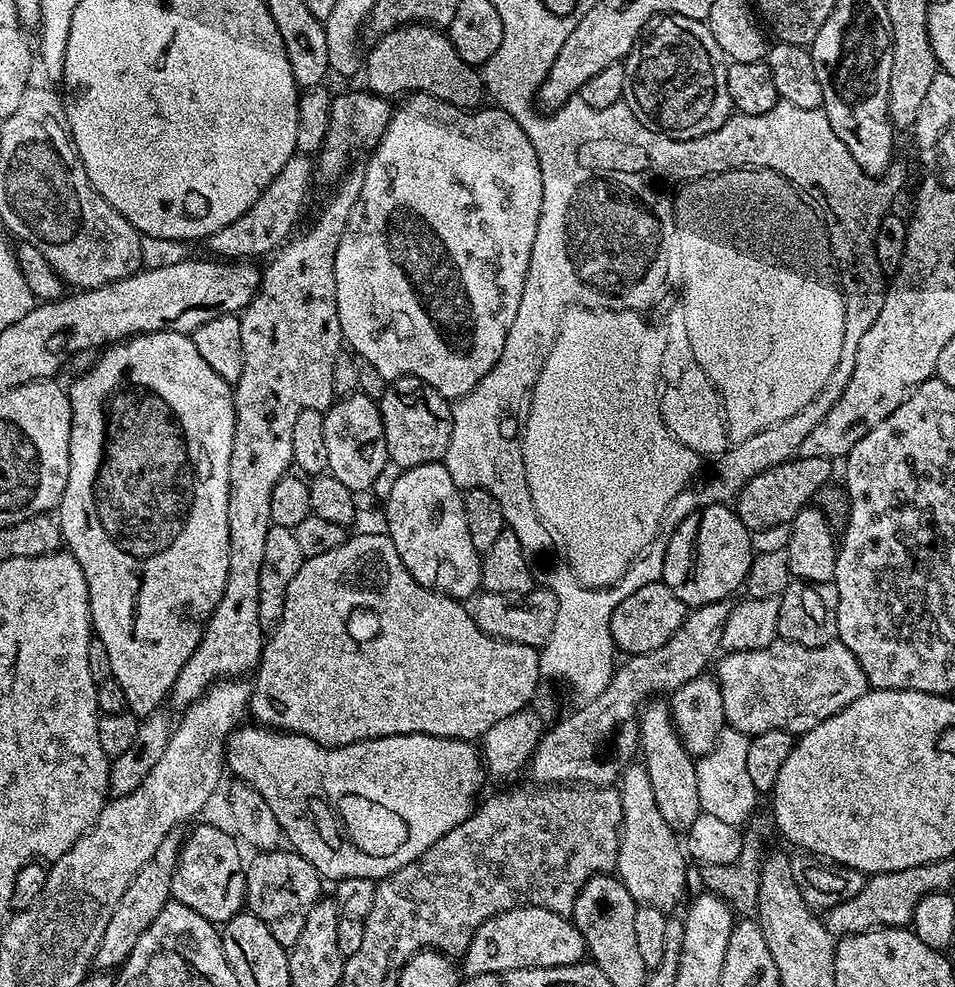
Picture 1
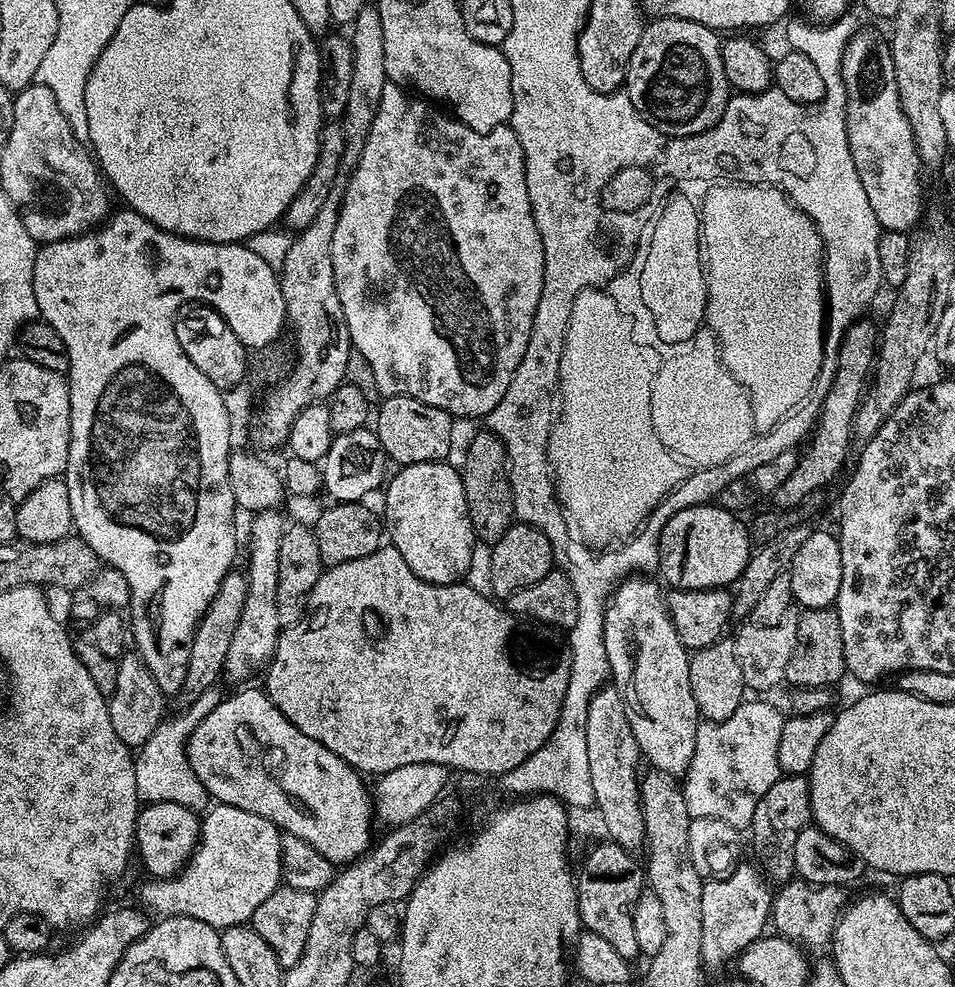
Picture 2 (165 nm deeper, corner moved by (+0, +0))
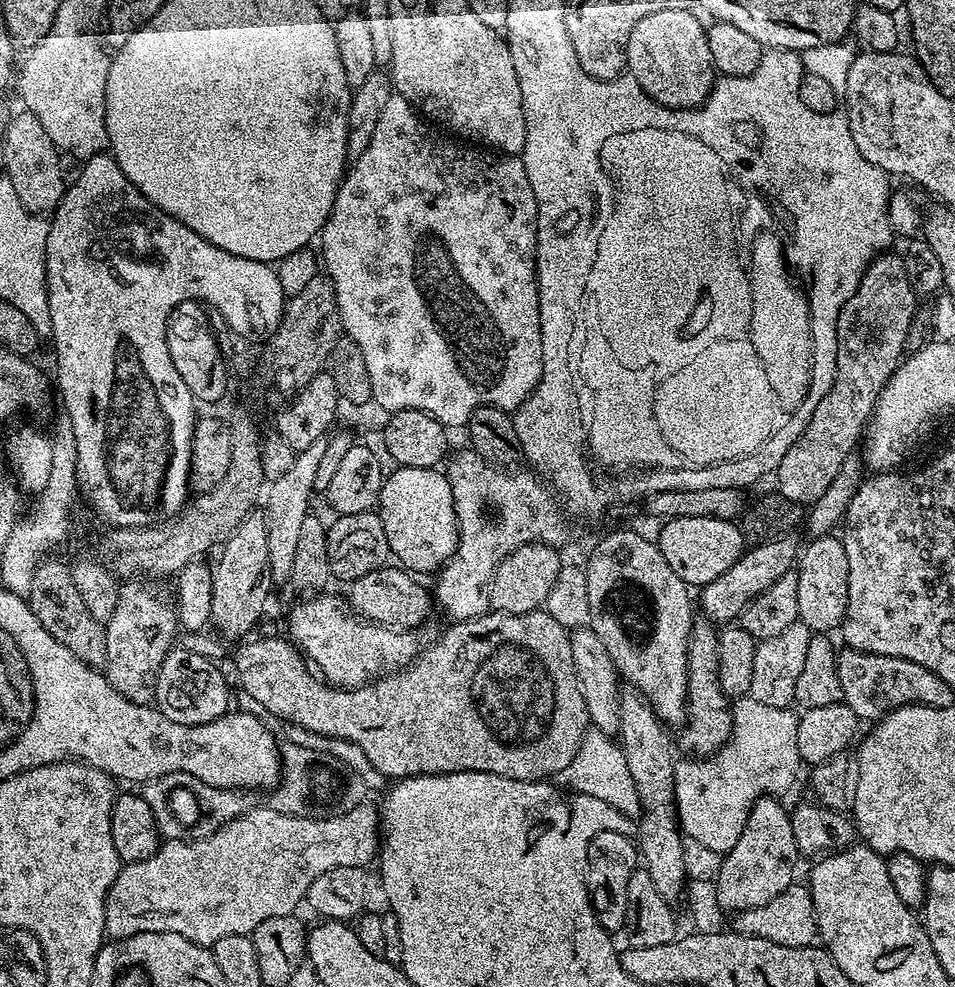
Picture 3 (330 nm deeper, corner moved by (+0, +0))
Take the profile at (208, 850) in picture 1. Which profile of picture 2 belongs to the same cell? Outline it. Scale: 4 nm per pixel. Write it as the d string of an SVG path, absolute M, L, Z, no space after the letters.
M148 802L136 813L136 839L134 852L144 863L147 875L152 878L179 876L187 864L196 843L200 840L201 817L193 809L178 802Z

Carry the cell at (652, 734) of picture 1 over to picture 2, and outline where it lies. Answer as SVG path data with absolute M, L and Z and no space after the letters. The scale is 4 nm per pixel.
M637 574L628 577L612 590L611 596L608 597L608 604L604 607L604 641L606 642L606 658L608 659L608 670L610 673L611 683L622 694L624 705L626 706L626 718L630 718L630 730L634 730L634 742L638 742L641 757L648 760L653 769L662 774L673 778L683 778L687 774L691 759L694 756L694 742L698 734L698 726L702 722L698 702L694 702L694 690L690 690L690 666L688 665L689 649L685 648L684 643L678 638L678 632L674 630L674 622L670 622L668 605L666 603L665 593L660 593L661 585L655 584L652 578L644 574Z

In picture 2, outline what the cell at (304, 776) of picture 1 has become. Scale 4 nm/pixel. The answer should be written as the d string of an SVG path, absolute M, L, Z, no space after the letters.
M244 688L233 696L225 695L220 705L207 714L197 729L188 736L187 752L194 774L213 801L250 810L276 825L281 833L296 835L328 859L332 865L347 866L360 859L373 843L374 805L369 789L364 789L361 773L326 750L322 742L306 738L294 722L277 710L268 693L256 688Z

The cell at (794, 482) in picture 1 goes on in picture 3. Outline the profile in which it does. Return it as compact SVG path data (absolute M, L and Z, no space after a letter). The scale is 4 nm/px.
M885 250L876 255L868 263L868 268L862 274L862 282L858 282L858 290L842 306L842 314L838 314L838 362L834 374L834 386L826 390L826 396L818 406L814 406L814 414L802 430L798 442L786 450L782 462L774 473L776 480L775 491L785 496L790 502L801 506L811 506L815 500L822 498L842 470L842 462L846 462L848 456L853 455L856 450L856 442L861 441L865 433L866 425L872 418L872 411L876 405L876 399L886 386L888 377L893 376L905 359L904 346L910 342L912 325L917 319L916 303L918 297L916 291L910 286L910 278L906 278L906 266L903 255Z

